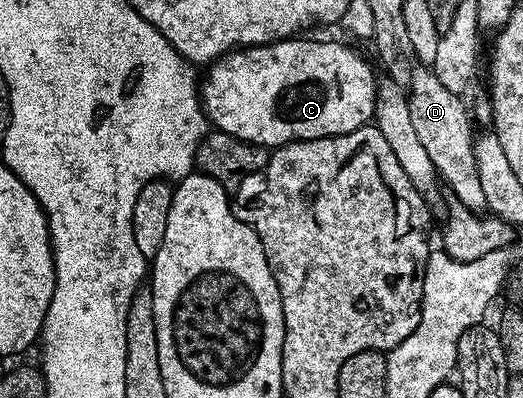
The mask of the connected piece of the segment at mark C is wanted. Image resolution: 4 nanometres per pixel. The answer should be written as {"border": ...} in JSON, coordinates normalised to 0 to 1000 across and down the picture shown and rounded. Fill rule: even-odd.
{"border":[[[587,90],[541,95],[512,116],[474,116],[428,136],[394,168],[396,198],[384,206],[384,254],[396,307],[411,327],[430,332],[486,367],[532,372],[551,357],[581,357],[593,347],[627,347],[665,337],[704,314],[717,291],[721,193],[709,166],[679,126],[648,106],[600,106]]]}

